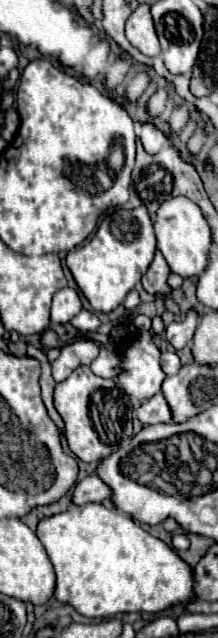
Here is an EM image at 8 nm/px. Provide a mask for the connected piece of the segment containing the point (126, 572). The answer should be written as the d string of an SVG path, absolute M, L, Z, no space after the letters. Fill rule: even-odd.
M86 503L42 519L36 535L56 571L56 599L70 603L86 617L160 613L196 599L194 569L170 545L144 531L122 511Z

